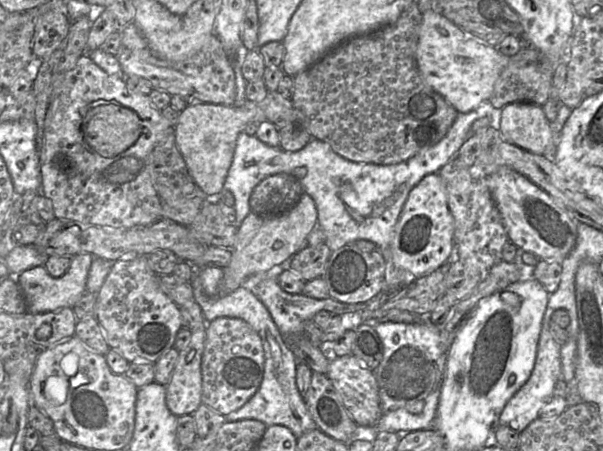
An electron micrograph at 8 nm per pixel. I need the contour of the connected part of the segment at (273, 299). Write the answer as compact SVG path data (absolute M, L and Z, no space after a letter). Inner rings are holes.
M269 275L262 280L255 288L255 295L262 301L271 314L276 326L281 332L284 340L293 349L293 341L295 338L303 335L303 325L305 321L313 319L315 314L321 310L326 310L333 314L342 316L348 312L361 311L366 309L368 305L351 304L338 301L332 297L326 299L311 298L301 294L291 294L284 291L278 284L275 275Z

